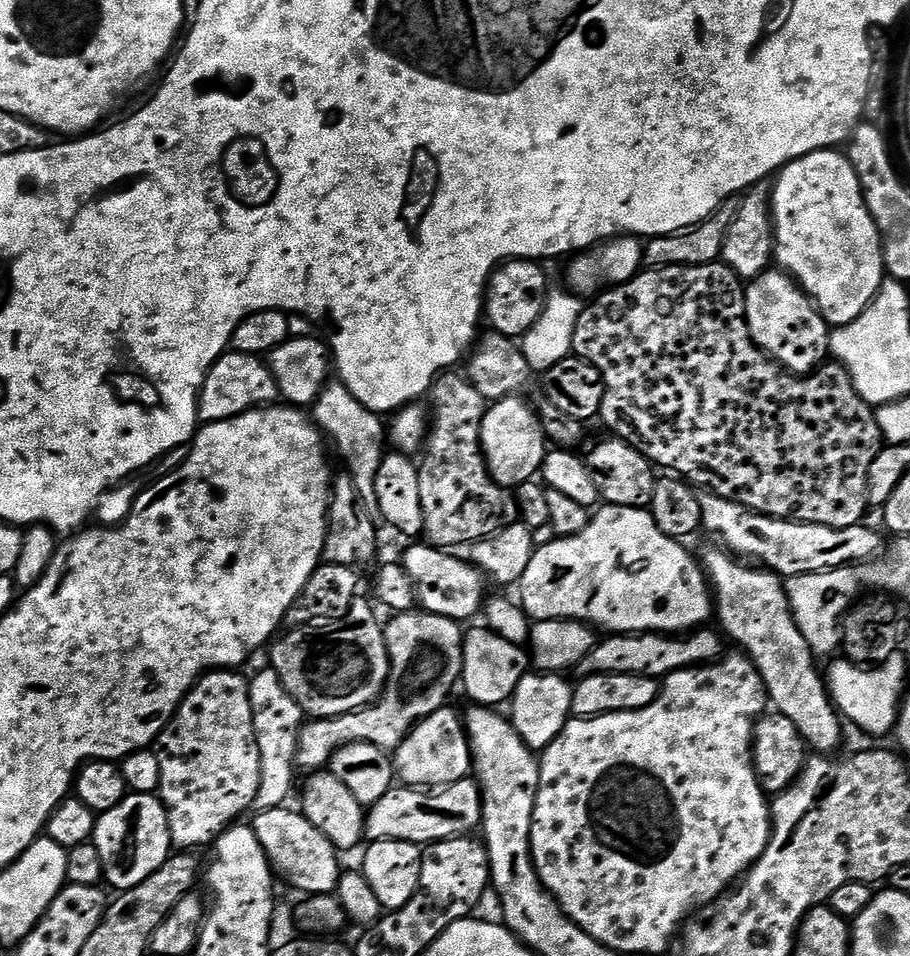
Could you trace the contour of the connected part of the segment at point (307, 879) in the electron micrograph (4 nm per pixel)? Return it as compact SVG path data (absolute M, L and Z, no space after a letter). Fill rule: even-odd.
M285 806L259 812L254 816L255 819L251 820L250 826L267 856L268 864L279 879L281 877L292 887L304 892L302 894L308 896L329 895L335 891L337 882L342 875L342 867L340 868L338 862L338 858L340 858L338 850L313 823L306 819L301 811L290 809L291 807Z

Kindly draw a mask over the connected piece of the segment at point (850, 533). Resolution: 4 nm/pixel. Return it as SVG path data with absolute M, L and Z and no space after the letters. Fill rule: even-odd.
M709 490L700 496L700 505L705 533L708 531L710 535L717 536L721 540L717 541L733 556L763 566L781 578L827 572L830 568L847 568L867 562L882 552L879 534L867 528L864 522L845 529L832 529L804 521L780 520L778 517L764 516L738 502L728 501Z

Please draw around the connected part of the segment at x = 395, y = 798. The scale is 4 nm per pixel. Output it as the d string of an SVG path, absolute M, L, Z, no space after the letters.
M475 779L459 780L442 788L421 790L394 786L364 813L364 840L401 840L427 846L455 836L472 836L481 827L482 794Z

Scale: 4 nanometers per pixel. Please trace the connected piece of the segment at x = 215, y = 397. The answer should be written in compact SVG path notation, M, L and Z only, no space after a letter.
M229 350L216 359L207 378L204 379L204 387L200 390L198 420L201 425L222 422L226 418L249 412L252 408L275 405L279 396L278 386L267 363L261 357Z

